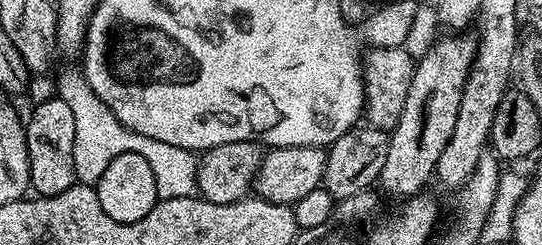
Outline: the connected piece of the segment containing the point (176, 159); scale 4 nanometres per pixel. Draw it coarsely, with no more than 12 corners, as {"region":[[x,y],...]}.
{"region":[[58,81],[74,114],[74,176],[97,181],[94,156],[136,152],[159,198],[198,193],[191,150],[122,125],[92,87]]}

